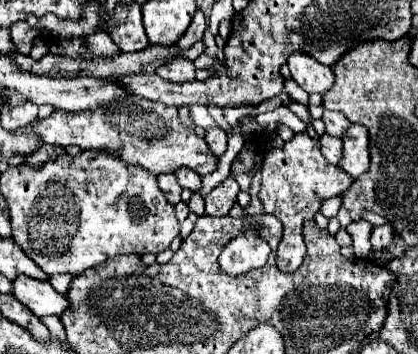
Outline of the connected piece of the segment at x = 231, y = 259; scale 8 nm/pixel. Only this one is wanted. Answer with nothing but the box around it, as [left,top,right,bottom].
[219,230,269,275]

